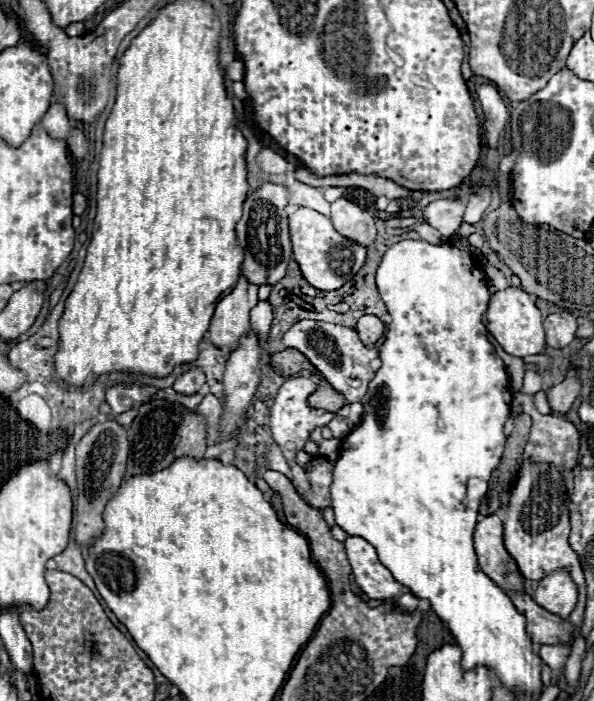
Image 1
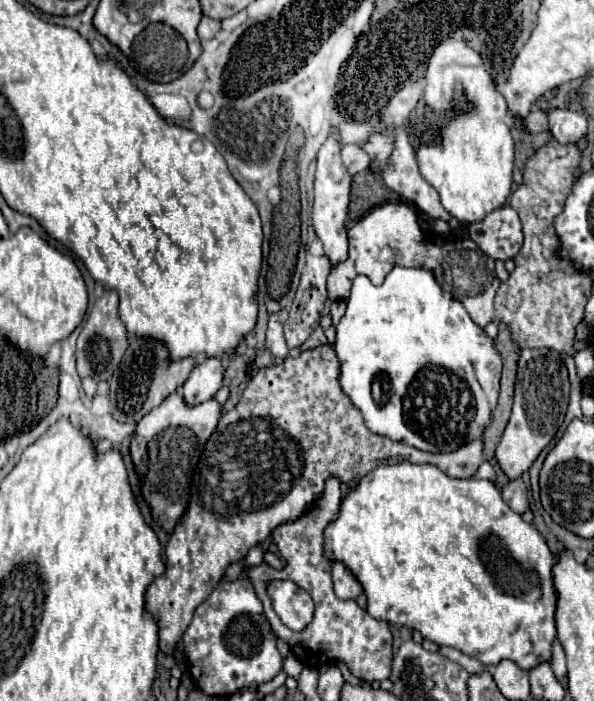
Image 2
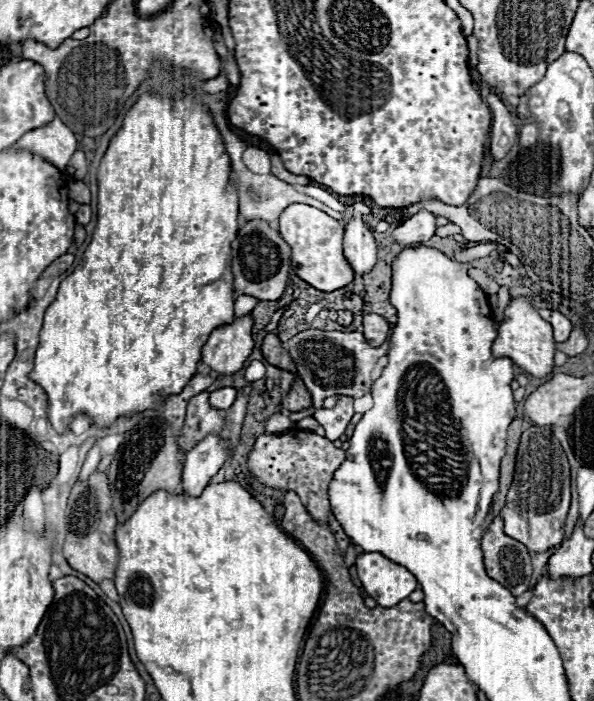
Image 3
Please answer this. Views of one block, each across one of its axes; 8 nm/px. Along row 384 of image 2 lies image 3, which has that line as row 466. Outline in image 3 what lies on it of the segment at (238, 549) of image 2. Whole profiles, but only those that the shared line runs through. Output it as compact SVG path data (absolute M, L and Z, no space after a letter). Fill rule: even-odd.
M290 428L282 434L258 436L248 456L248 470L264 486L270 486L282 492L296 492L302 504L306 506L308 514L318 524L328 524L328 514L332 514L330 502L328 502L328 484L344 460L346 460L344 450L336 448L328 438L308 430ZM268 450L270 450L270 456L268 456Z

